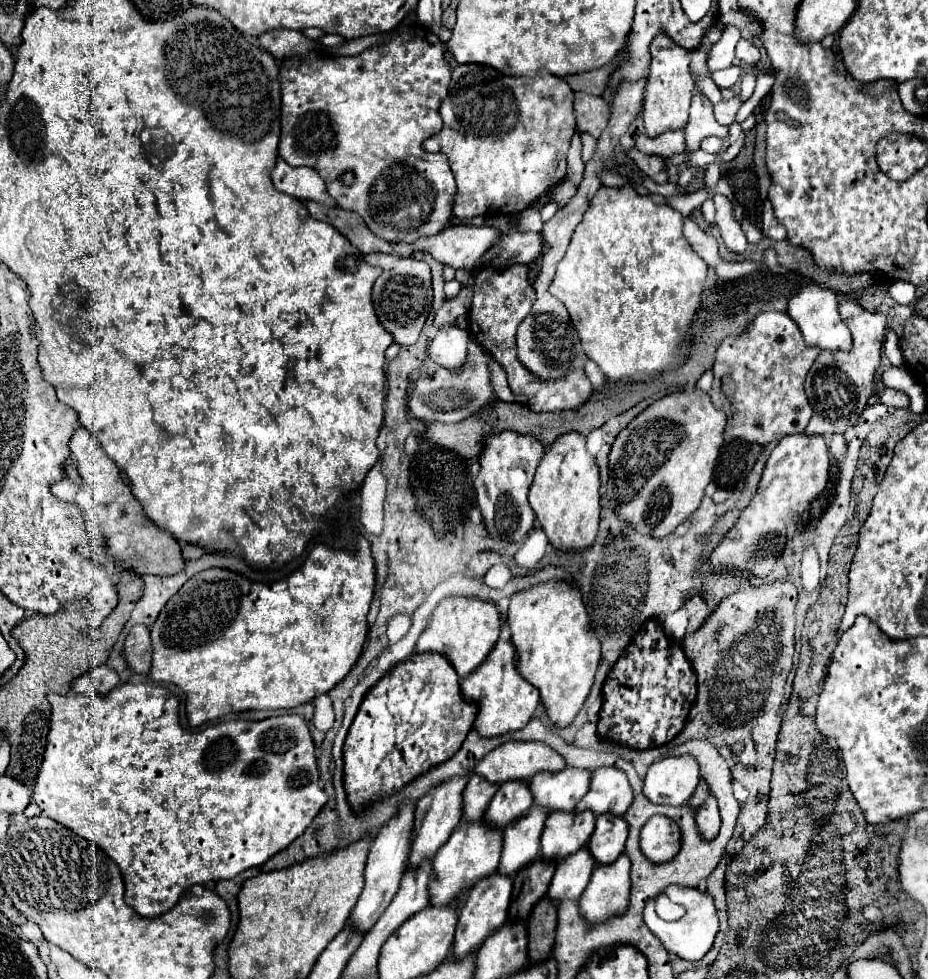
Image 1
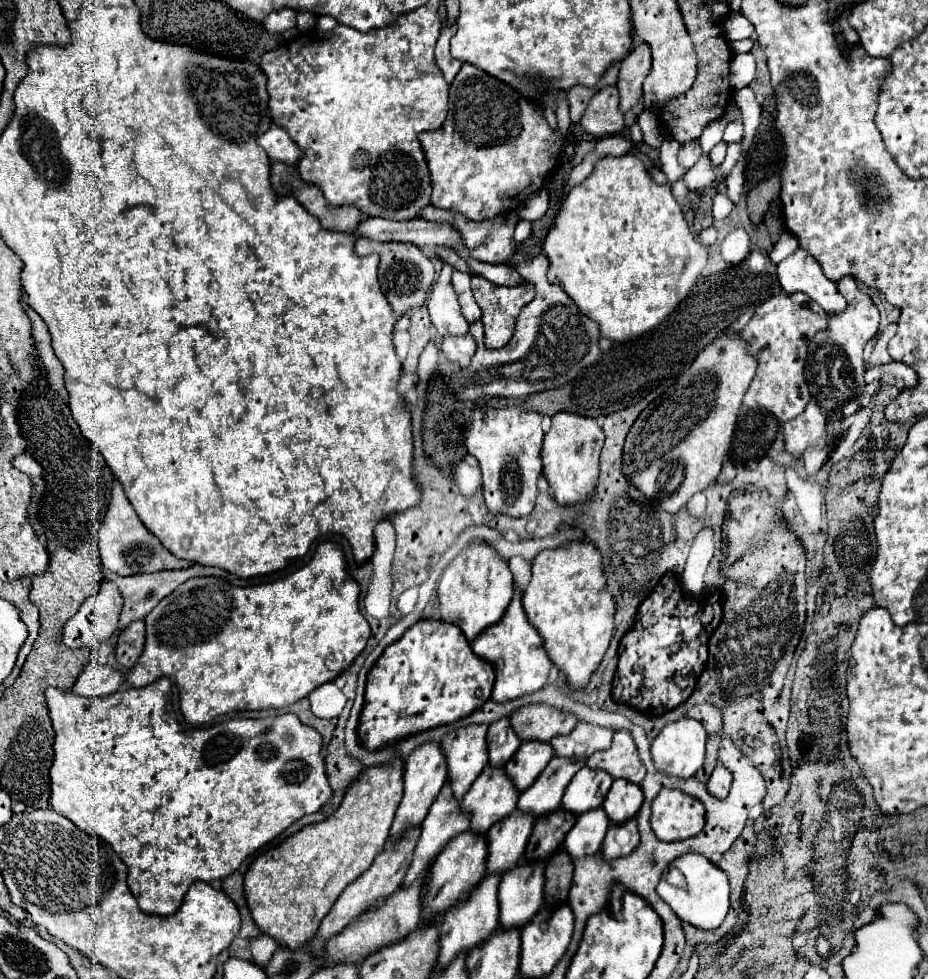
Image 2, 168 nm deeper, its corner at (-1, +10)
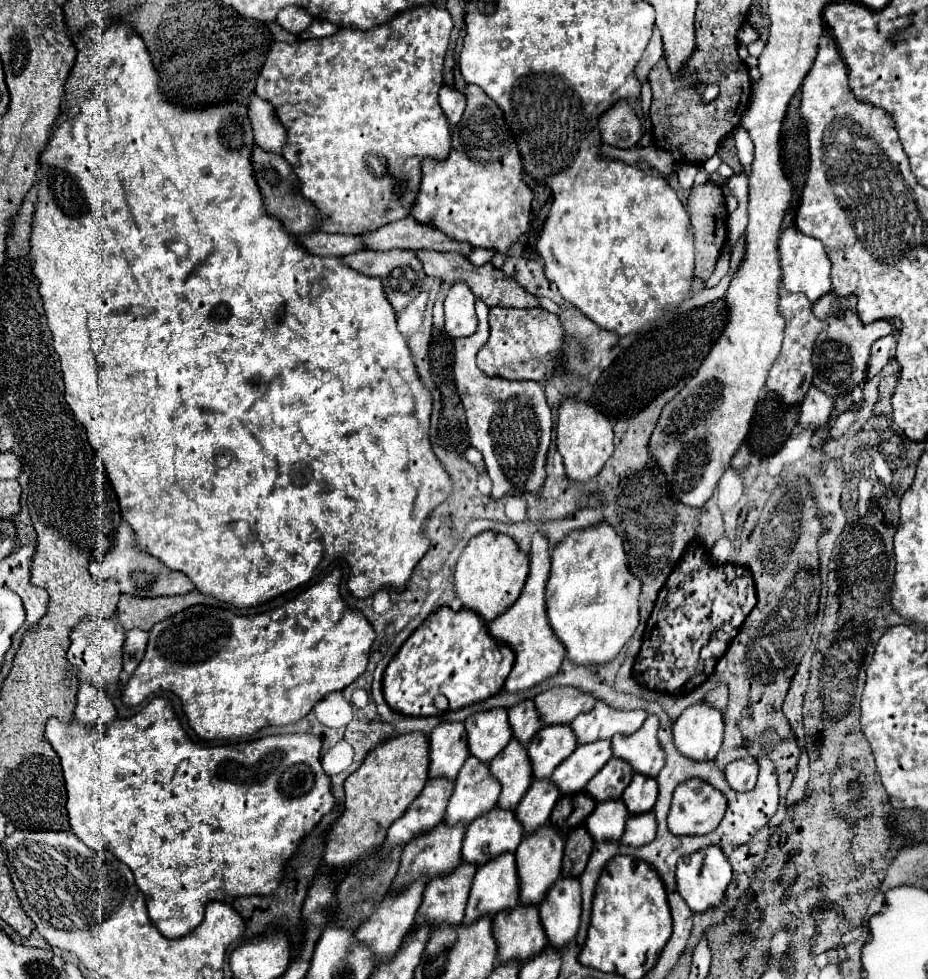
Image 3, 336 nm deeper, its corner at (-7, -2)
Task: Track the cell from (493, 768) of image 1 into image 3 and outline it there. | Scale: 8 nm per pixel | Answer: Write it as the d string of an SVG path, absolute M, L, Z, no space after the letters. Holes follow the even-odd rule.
M552 687L540 693L534 701L536 709L542 715L542 725L556 725L572 723L578 713L590 711L596 703L596 697L576 687Z

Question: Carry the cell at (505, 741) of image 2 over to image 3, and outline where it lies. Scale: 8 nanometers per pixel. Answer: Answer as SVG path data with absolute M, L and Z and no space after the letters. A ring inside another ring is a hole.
M526 699L520 701L520 705L510 707L508 709L508 717L510 717L510 725L512 725L512 733L520 743L528 743L532 739L532 735L536 735L536 731L542 727L540 723L540 713L536 713L536 705L534 699Z

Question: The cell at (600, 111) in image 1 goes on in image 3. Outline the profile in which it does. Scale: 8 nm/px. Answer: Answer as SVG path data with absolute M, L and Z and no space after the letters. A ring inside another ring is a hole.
M618 101L600 117L600 133L606 145L632 149L642 139L642 125L628 101Z

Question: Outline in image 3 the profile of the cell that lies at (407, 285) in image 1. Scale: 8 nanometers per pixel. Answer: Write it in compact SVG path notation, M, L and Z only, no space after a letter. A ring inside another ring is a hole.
M392 249L392 251L384 251L384 253L378 253L378 251L354 251L350 255L344 255L342 261L360 271L360 273L366 273L366 275L374 275L374 277L380 277L382 279L382 285L384 285L384 293L390 301L390 305L400 311L402 307L406 307L422 289L422 281L424 281L424 271L420 267L420 261L416 259L416 253L414 251L408 251L408 249Z

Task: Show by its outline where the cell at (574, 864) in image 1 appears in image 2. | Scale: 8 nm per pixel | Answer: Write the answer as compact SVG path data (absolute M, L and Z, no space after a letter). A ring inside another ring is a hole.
M594 809L580 815L564 839L564 851L570 855L572 861L596 855L602 847L602 839L608 827L610 823L602 809Z

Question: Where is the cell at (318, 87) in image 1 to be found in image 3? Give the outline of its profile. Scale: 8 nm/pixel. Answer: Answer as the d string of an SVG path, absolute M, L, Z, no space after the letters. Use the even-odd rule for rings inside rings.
M412 7L412 11L404 11L404 15L396 15L396 19L390 19L388 23L382 23L380 27L372 27L372 31L356 31L356 27L340 27L334 35L322 37L322 39L308 39L308 41L296 41L296 43L280 43L274 41L266 63L256 79L256 93L270 101L276 109L276 115L280 123L284 125L288 133L288 143L284 145L282 157L292 165L302 195L314 203L318 209L318 231L324 233L344 233L344 235L360 235L366 231L374 231L382 225L388 225L392 221L404 219L416 199L416 191L420 187L420 161L424 157L446 157L450 151L450 129L444 113L438 105L438 91L442 87L442 63L444 53L448 47L448 37L452 31L452 17L442 7Z

